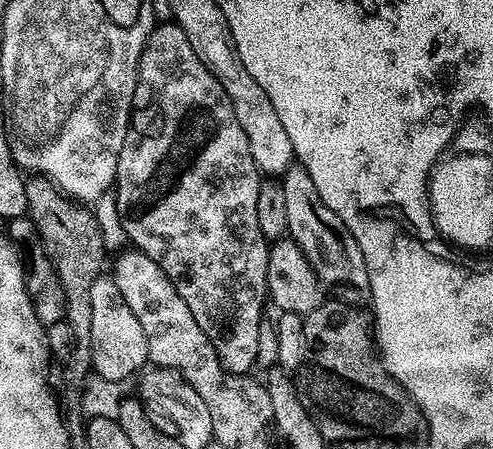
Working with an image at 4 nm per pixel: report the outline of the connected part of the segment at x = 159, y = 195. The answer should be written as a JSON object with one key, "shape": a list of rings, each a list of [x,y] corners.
{"shape":[[[175,21],[158,22],[147,37],[145,48],[141,54],[141,60],[137,66],[137,84],[135,85],[135,93],[133,94],[133,112],[129,114],[129,128],[127,129],[127,137],[123,141],[123,149],[119,153],[119,165],[117,166],[117,177],[115,180],[117,212],[119,213],[119,221],[125,230],[126,240],[128,240],[136,250],[142,251],[147,257],[151,257],[151,261],[155,261],[159,265],[159,269],[163,269],[163,273],[167,273],[167,277],[171,281],[171,285],[175,285],[179,297],[183,297],[183,301],[187,301],[187,309],[191,309],[191,314],[195,316],[195,321],[199,321],[199,329],[203,329],[203,333],[207,333],[207,341],[211,341],[211,345],[215,349],[215,353],[219,357],[223,369],[233,375],[249,375],[250,372],[256,368],[259,329],[263,324],[261,314],[264,313],[265,307],[267,308],[267,257],[269,256],[271,243],[270,240],[263,237],[263,229],[259,229],[259,219],[255,217],[255,212],[259,205],[259,189],[261,188],[262,182],[263,176],[261,172],[257,170],[255,161],[251,157],[251,145],[247,141],[247,133],[243,133],[243,125],[239,125],[239,117],[235,117],[235,109],[231,105],[231,97],[227,97],[223,85],[219,85],[219,81],[211,73],[211,69],[207,69],[207,65],[203,65],[203,61],[199,61],[199,53],[195,53],[195,49],[191,49],[191,41],[187,41],[187,33],[183,33],[180,25]]]}

